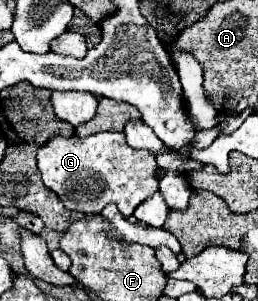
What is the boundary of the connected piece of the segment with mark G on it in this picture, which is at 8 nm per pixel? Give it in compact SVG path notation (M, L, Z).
M98 132L88 138L50 138L46 144L38 148L38 170L42 172L42 180L46 188L56 192L68 210L78 210L82 214L100 214L104 206L116 204L124 218L132 216L138 204L150 198L158 190L158 164L156 158L148 150L136 150L126 144L124 132Z

